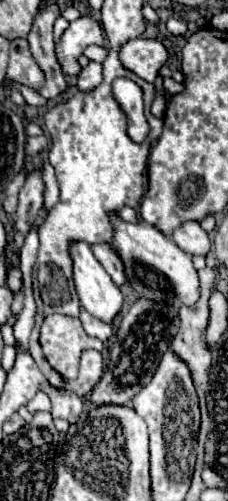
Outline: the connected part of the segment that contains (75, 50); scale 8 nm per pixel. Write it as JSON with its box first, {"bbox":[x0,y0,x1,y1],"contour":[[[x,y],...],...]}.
{"bbox":[56,16,104,76],"contour":[[[80,16],[78,20],[70,22],[60,44],[56,46],[58,62],[62,64],[64,74],[68,74],[68,76],[78,74],[78,70],[80,70],[78,56],[82,54],[82,50],[90,44],[100,46],[102,42],[104,42],[104,32],[92,16]]]}

